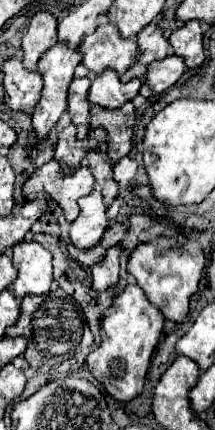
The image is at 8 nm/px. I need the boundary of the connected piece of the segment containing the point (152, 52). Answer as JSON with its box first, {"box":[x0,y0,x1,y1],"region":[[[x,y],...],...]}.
{"box":[120,24,170,82],"region":[[[148,24],[144,30],[138,32],[138,50],[140,50],[140,58],[126,74],[120,76],[122,82],[132,80],[134,76],[144,78],[146,66],[150,62],[162,60],[162,58],[166,58],[170,54],[170,44],[168,44],[168,40],[164,38],[162,30],[156,24]]]}

